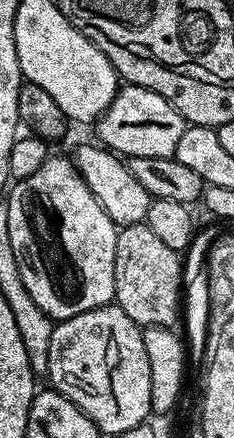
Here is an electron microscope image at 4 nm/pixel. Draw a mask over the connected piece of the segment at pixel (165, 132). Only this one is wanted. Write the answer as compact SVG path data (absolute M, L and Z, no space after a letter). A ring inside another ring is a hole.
M132 85L122 86L118 90L109 108L95 123L98 135L96 138L108 150L129 159L135 157L173 158L175 145L179 145L179 137L183 137L186 126L182 115L163 97L159 97L159 93Z

